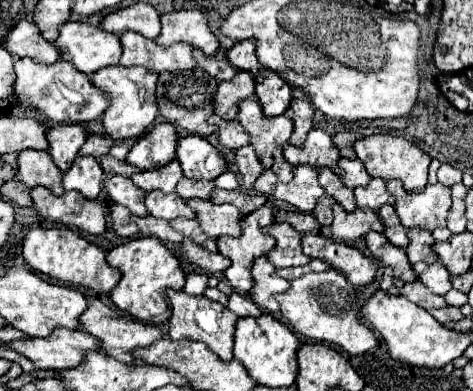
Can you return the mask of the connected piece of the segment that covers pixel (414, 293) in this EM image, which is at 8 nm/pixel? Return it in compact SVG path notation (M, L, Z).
M396 281L396 285L400 287L400 295L404 295L404 297L410 299L412 303L424 307L426 311L430 311L430 309L434 309L434 307L446 307L444 297L434 295L434 293L428 291L420 281L414 281L414 283L402 283L402 281Z

